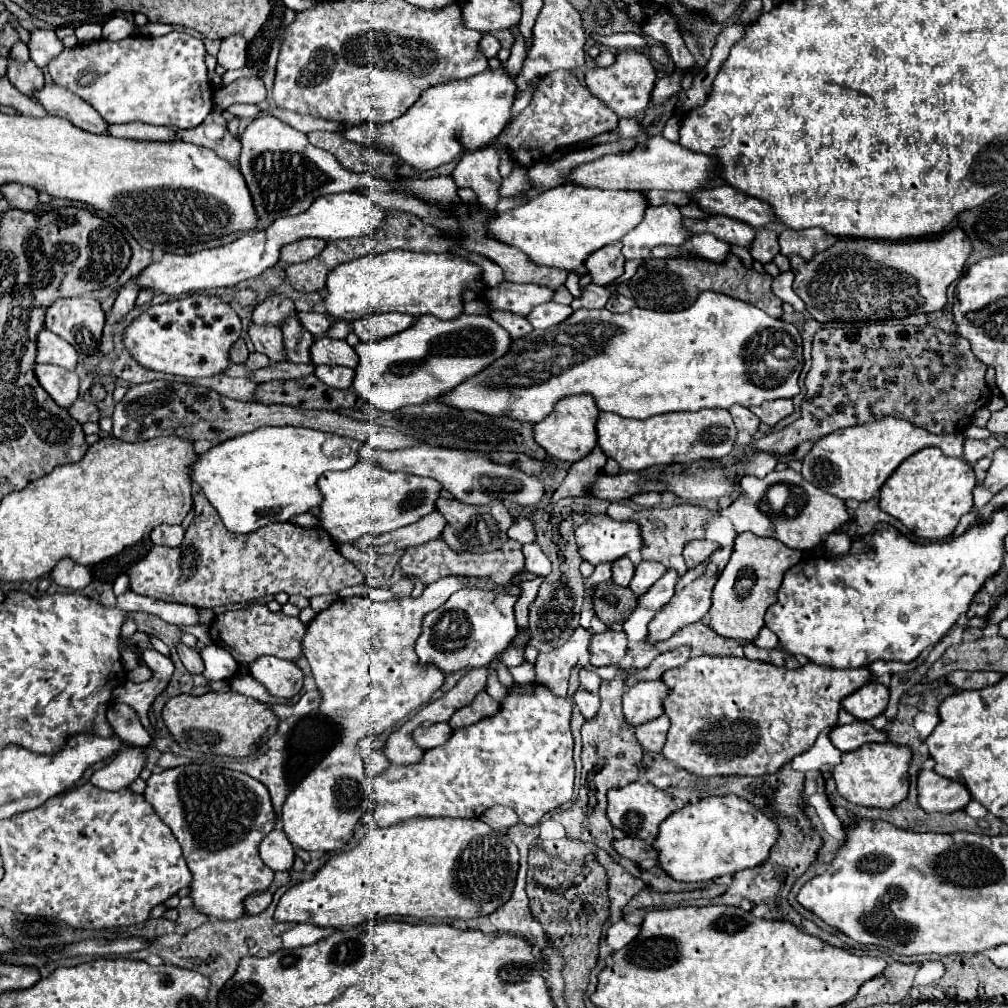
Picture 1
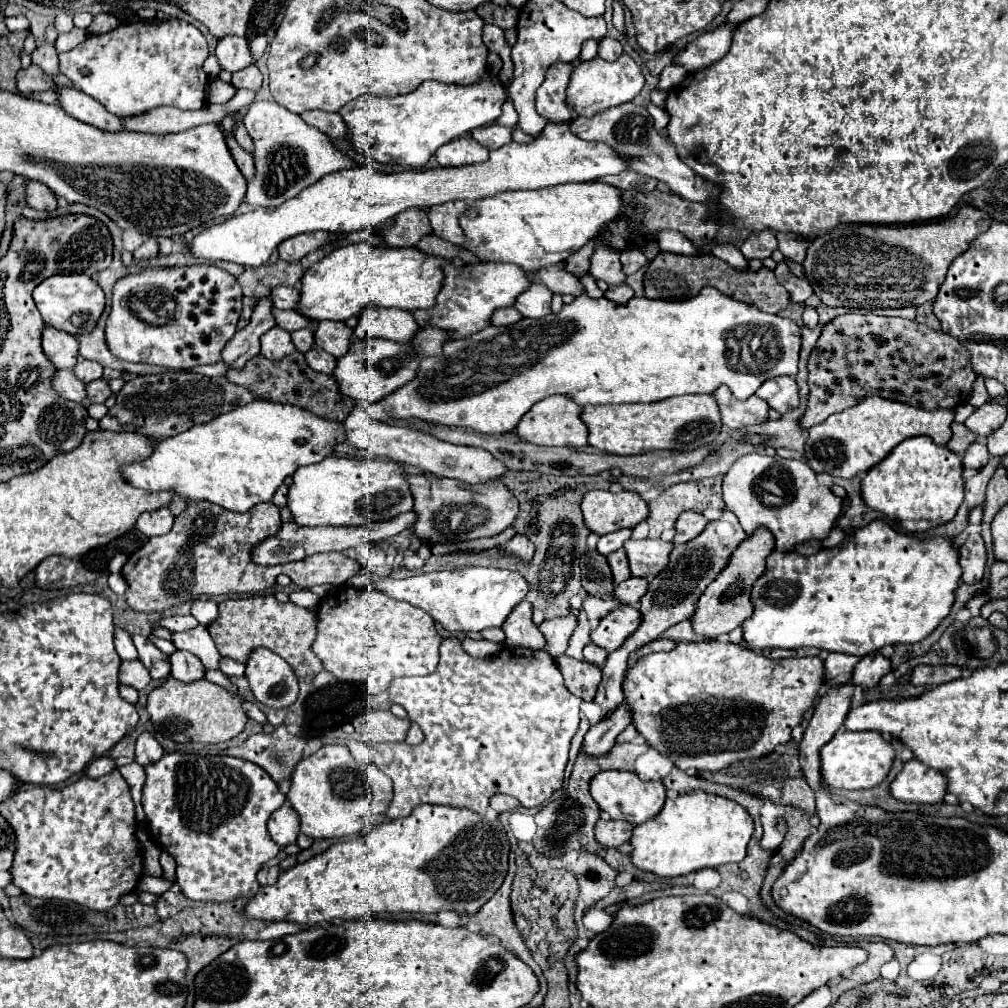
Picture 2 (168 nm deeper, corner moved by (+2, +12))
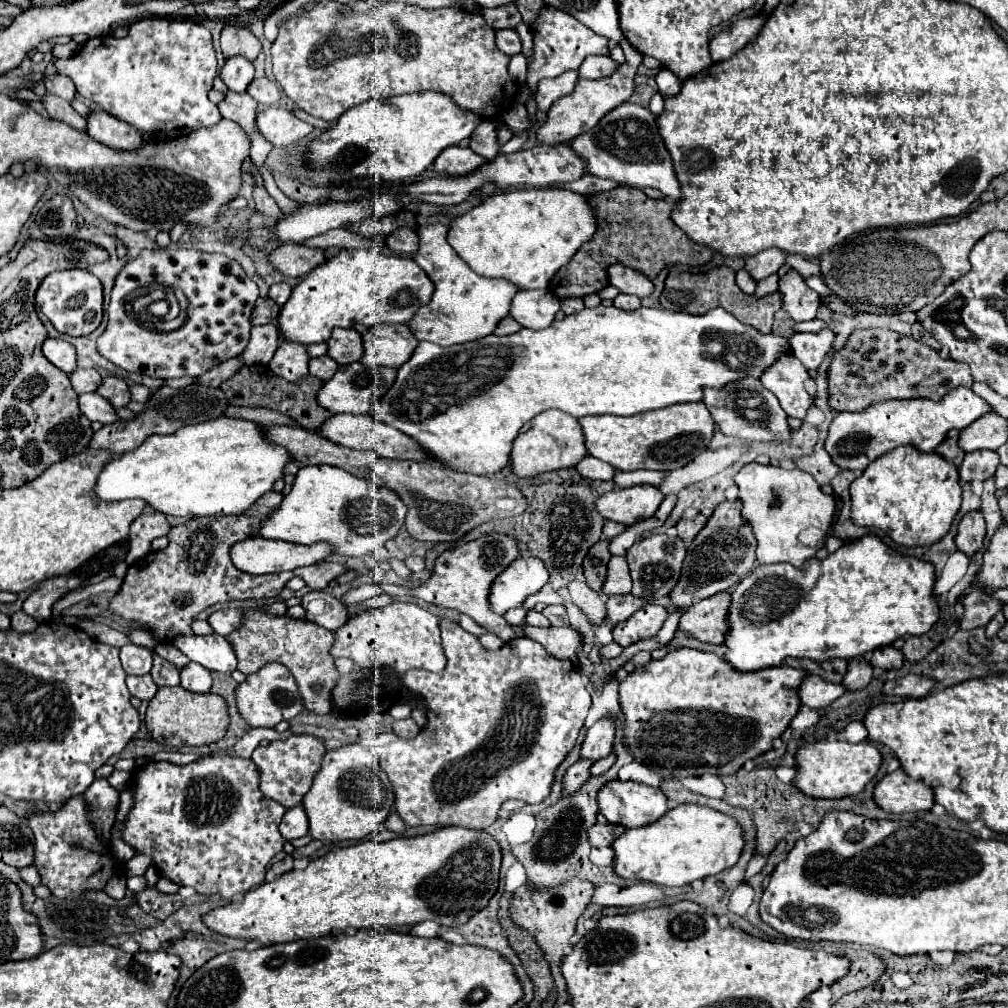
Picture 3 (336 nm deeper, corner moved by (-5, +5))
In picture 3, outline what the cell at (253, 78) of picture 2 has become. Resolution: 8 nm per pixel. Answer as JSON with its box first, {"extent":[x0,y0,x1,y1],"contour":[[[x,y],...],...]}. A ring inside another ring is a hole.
{"extent":[248,77,280,105],"contour":[[[260,77],[256,81],[252,81],[252,85],[248,87],[248,93],[260,103],[260,105],[276,105],[280,101],[280,91],[276,87],[274,81]]]}

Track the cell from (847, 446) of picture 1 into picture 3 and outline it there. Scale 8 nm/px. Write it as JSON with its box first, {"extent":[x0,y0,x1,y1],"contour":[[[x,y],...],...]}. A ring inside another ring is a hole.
{"extent":[826,387,992,471],"contour":[[[954,387],[940,401],[932,399],[892,399],[886,403],[874,403],[862,411],[840,411],[830,423],[826,451],[832,461],[842,469],[860,469],[864,471],[874,459],[886,455],[888,451],[914,443],[918,451],[934,451],[942,443],[950,429],[964,429],[974,423],[978,417],[990,413],[992,407],[978,397],[968,387]]]}

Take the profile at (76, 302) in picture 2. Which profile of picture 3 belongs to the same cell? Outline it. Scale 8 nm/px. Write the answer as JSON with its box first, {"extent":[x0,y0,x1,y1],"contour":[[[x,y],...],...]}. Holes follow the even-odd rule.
{"extent":[34,269,102,337],"contour":[[[66,269],[50,273],[50,277],[46,277],[38,287],[34,299],[40,311],[62,335],[84,337],[94,331],[102,321],[102,285],[86,269]]]}

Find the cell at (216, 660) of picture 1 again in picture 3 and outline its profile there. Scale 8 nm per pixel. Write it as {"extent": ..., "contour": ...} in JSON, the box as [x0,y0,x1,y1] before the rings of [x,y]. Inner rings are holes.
{"extent":[174,633,236,673],"contour":[[[218,633],[206,637],[176,637],[174,647],[188,655],[190,661],[196,661],[210,671],[232,673],[236,669],[236,655],[232,645]]]}

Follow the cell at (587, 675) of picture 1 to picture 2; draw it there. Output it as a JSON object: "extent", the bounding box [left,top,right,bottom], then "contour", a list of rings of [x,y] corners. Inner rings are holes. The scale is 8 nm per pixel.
{"extent":[583,644,607,668],"contour":[[[587,644],[583,648],[583,656],[585,656],[585,662],[591,662],[593,666],[601,668],[603,662],[605,662],[605,658],[607,658],[607,652],[605,650],[599,650],[595,644]]]}

